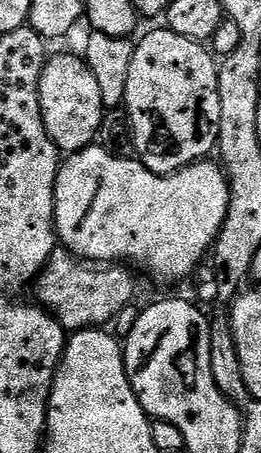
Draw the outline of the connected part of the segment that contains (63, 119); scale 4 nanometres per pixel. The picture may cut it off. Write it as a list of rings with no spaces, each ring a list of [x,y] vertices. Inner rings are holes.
[[[78,53],[75,54],[59,54],[56,58],[55,55],[48,57],[41,72],[39,85],[39,103],[43,123],[51,139],[63,152],[85,150],[92,145],[98,139],[99,126],[102,124],[105,113],[101,100],[101,88],[97,88],[97,79],[93,77],[93,72],[87,67],[86,61]]]

